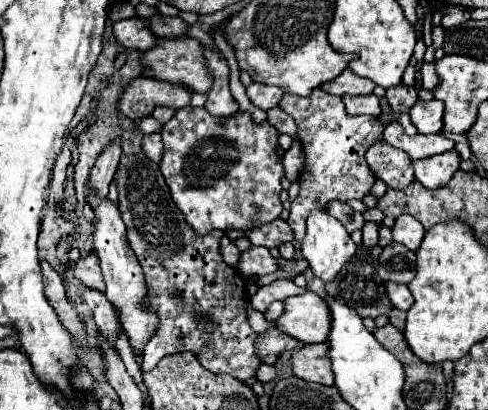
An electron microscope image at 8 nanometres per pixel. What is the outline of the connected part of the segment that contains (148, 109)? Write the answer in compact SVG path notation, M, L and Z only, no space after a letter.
M140 77L126 87L118 109L120 113L124 113L128 119L134 121L134 119L150 117L156 107L166 107L166 105L176 109L188 107L190 97L192 93L186 87L150 79L150 77Z

